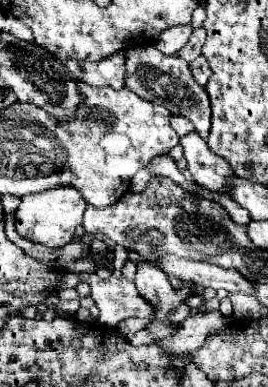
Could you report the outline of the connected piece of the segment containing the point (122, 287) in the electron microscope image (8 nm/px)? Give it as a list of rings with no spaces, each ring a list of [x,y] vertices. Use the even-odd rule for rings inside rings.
[[[77,274],[81,282],[91,286],[91,298],[95,300],[101,312],[101,324],[107,328],[115,328],[121,320],[137,316],[151,318],[151,306],[141,298],[135,284],[125,280],[123,276],[109,276],[101,280],[97,274]]]

